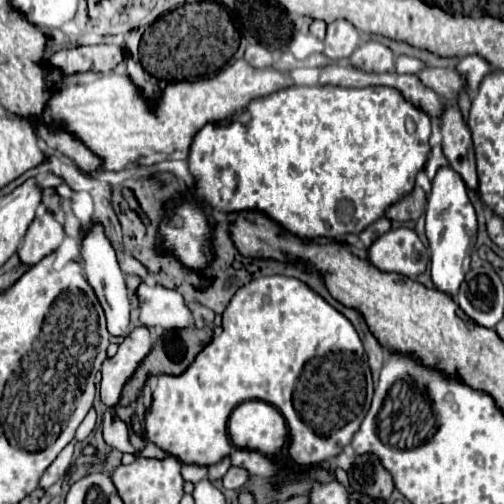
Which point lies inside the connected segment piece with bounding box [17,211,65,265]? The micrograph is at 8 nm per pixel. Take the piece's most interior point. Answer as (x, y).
(44, 236)

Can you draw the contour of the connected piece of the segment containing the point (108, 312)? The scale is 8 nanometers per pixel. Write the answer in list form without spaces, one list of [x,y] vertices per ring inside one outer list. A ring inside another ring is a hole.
[[[93,225],[83,243],[81,243],[81,257],[85,261],[85,273],[87,273],[87,281],[93,287],[103,311],[105,311],[105,319],[107,319],[107,331],[113,337],[125,337],[127,335],[127,325],[129,325],[129,291],[125,287],[125,275],[117,265],[117,257],[115,251],[109,243],[109,239],[105,239],[103,227],[101,225]]]

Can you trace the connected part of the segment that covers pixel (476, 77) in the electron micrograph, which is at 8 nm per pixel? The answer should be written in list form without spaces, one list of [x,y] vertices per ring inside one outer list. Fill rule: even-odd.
[[[467,55],[467,57],[459,59],[457,71],[467,81],[469,91],[475,93],[477,87],[481,85],[481,81],[483,81],[483,77],[491,71],[491,67],[489,67],[489,63],[481,55]]]

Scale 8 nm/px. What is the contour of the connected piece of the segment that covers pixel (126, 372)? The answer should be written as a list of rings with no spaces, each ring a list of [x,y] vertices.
[[[137,327],[123,339],[115,357],[103,363],[101,401],[107,407],[115,407],[119,403],[123,387],[133,377],[133,373],[137,371],[137,367],[149,355],[151,349],[153,349],[153,339],[149,335],[149,329]]]

